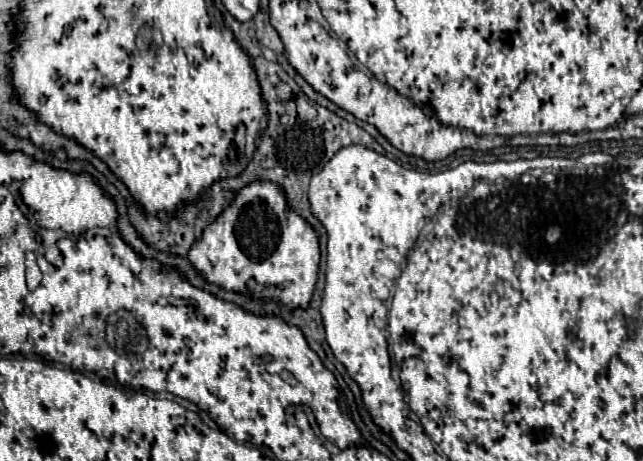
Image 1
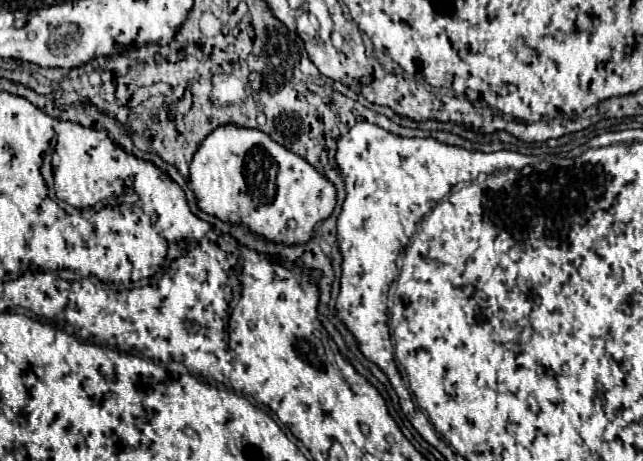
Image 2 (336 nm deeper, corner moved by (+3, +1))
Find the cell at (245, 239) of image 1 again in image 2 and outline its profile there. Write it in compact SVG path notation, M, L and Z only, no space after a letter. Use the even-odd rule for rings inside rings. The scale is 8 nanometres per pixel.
M224 125L212 131L200 143L190 163L190 183L200 211L214 215L220 221L230 221L232 225L244 225L254 235L288 247L308 243L314 237L316 225L328 219L336 205L334 185L320 177L320 173L302 157L288 153L288 149L276 145L276 141L272 141L266 133L256 129L236 129L234 125Z

